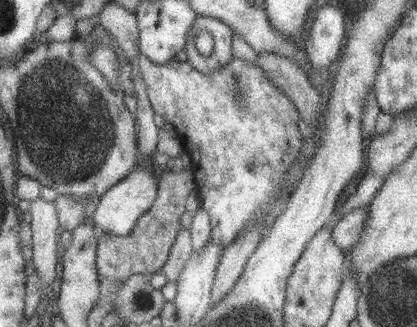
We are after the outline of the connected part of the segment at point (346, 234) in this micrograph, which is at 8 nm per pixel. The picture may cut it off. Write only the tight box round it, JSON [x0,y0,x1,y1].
[332,206,367,253]

